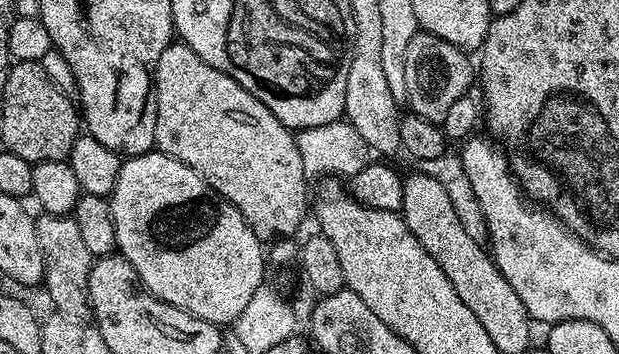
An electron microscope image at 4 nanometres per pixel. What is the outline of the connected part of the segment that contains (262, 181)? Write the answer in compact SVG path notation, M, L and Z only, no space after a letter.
M180 40L171 41L170 46L164 48L164 52L154 69L152 93L156 100L156 136L154 137L154 144L157 153L172 156L176 160L180 160L180 164L188 164L196 172L200 172L200 176L204 176L204 180L216 193L227 198L238 209L240 216L244 216L244 220L250 225L254 235L262 239L263 243L270 244L275 240L293 239L295 237L294 233L302 226L302 217L308 214L308 198L306 202L308 175L304 168L304 160L300 156L298 139L292 133L290 127L284 125L280 120L276 120L276 116L272 116L270 109L264 104L260 104L260 100L256 100L256 96L252 96L252 92L248 92L240 84L236 84L236 80L232 80L232 76L228 76L224 72L212 68L212 64L200 60L200 56L196 56L196 52L192 52L192 48L188 48Z

